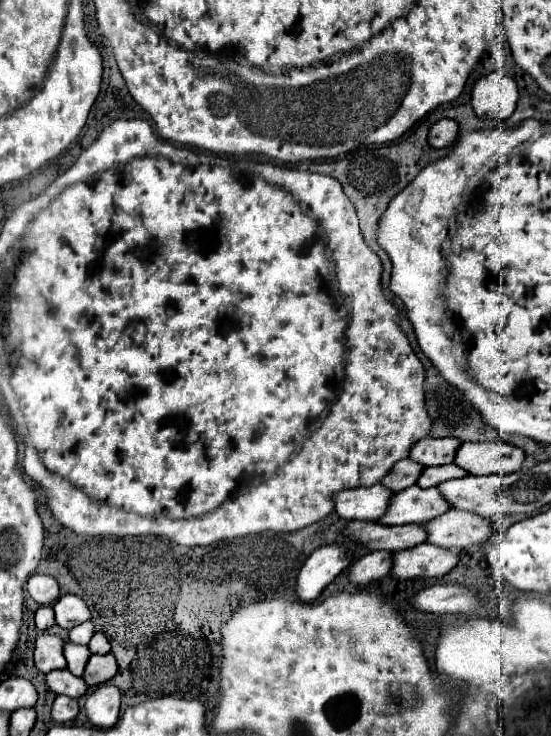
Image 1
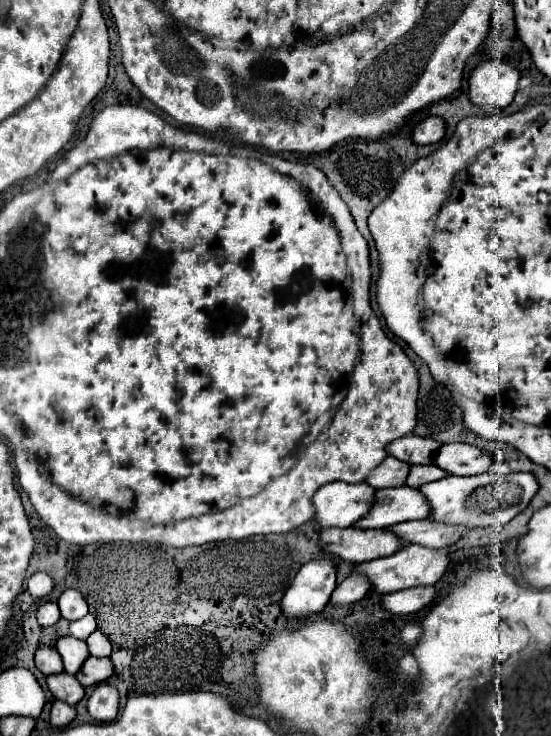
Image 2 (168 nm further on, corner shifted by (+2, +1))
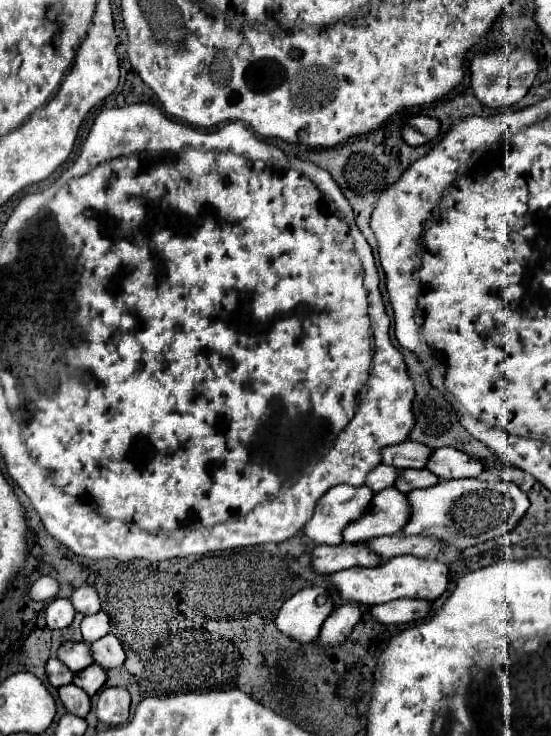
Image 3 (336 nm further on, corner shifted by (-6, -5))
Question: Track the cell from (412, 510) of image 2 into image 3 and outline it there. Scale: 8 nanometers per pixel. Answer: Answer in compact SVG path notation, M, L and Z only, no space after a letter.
M386 488L374 494L370 510L360 520L348 524L348 528L344 530L344 540L354 544L368 542L370 538L384 534L398 534L406 520L410 520L410 516L412 506L408 504L406 494L402 494L398 488Z

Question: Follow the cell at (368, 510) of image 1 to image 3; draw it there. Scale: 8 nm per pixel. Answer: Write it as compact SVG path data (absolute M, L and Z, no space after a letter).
M338 484L330 488L318 500L314 516L304 526L304 534L316 544L340 544L344 528L368 510L372 496L374 492L368 486L352 488L348 484Z

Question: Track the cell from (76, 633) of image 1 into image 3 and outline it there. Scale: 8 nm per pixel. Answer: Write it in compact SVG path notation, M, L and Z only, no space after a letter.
M98 612L98 614L92 614L92 616L84 616L84 620L82 620L82 638L88 644L100 640L106 634L108 634L108 616L104 612Z

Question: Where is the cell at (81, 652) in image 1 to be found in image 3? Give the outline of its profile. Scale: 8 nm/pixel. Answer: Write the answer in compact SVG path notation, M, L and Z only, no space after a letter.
M64 642L60 648L58 648L58 658L74 672L82 672L84 668L92 666L94 660L92 660L92 654L90 654L90 646L84 644L84 642Z

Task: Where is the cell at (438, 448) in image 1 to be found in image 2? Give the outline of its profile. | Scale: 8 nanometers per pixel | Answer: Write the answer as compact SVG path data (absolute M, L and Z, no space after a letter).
M408 434L408 436L402 436L400 440L390 442L390 446L386 446L386 448L388 448L390 456L394 456L402 462L432 464L436 450L440 448L440 442L436 442L432 438L420 438L420 436Z

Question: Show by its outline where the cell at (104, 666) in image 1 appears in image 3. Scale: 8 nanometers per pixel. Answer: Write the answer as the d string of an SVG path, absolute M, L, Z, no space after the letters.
M92 664L90 668L86 668L86 670L82 670L82 672L78 672L78 674L74 676L74 684L80 686L86 694L94 696L94 694L104 686L106 678L108 678L108 676L106 676L106 670L100 668L98 664Z

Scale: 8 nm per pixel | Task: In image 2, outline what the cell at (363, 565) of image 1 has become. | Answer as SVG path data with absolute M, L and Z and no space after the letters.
M350 574L350 576L332 592L330 604L332 604L332 606L348 606L348 604L354 604L354 602L362 600L366 592L368 592L368 582L364 582L364 578L356 578L356 574Z

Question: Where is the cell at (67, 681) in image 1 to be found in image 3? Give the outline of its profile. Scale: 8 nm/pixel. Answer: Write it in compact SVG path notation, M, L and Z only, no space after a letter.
M66 684L66 686L58 688L58 694L68 712L72 712L80 718L84 718L90 712L90 696L82 688L78 688L74 684Z

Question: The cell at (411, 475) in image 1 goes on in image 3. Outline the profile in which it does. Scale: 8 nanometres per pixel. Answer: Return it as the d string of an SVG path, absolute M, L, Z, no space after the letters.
M378 464L378 468L374 468L368 478L366 478L366 486L372 488L374 492L380 492L384 488L390 488L394 486L394 482L398 480L400 476L400 470L398 468L392 468L388 464Z

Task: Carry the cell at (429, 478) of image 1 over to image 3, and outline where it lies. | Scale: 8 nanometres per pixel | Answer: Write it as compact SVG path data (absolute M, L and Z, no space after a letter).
M428 468L424 470L402 470L400 472L400 478L396 480L396 488L404 494L408 494L410 490L416 490L416 488L430 488L434 484L438 484L438 476L432 474Z

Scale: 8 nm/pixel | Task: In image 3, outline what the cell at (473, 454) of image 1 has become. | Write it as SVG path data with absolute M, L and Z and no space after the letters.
M438 448L432 452L426 468L438 478L478 478L484 464L456 448Z

